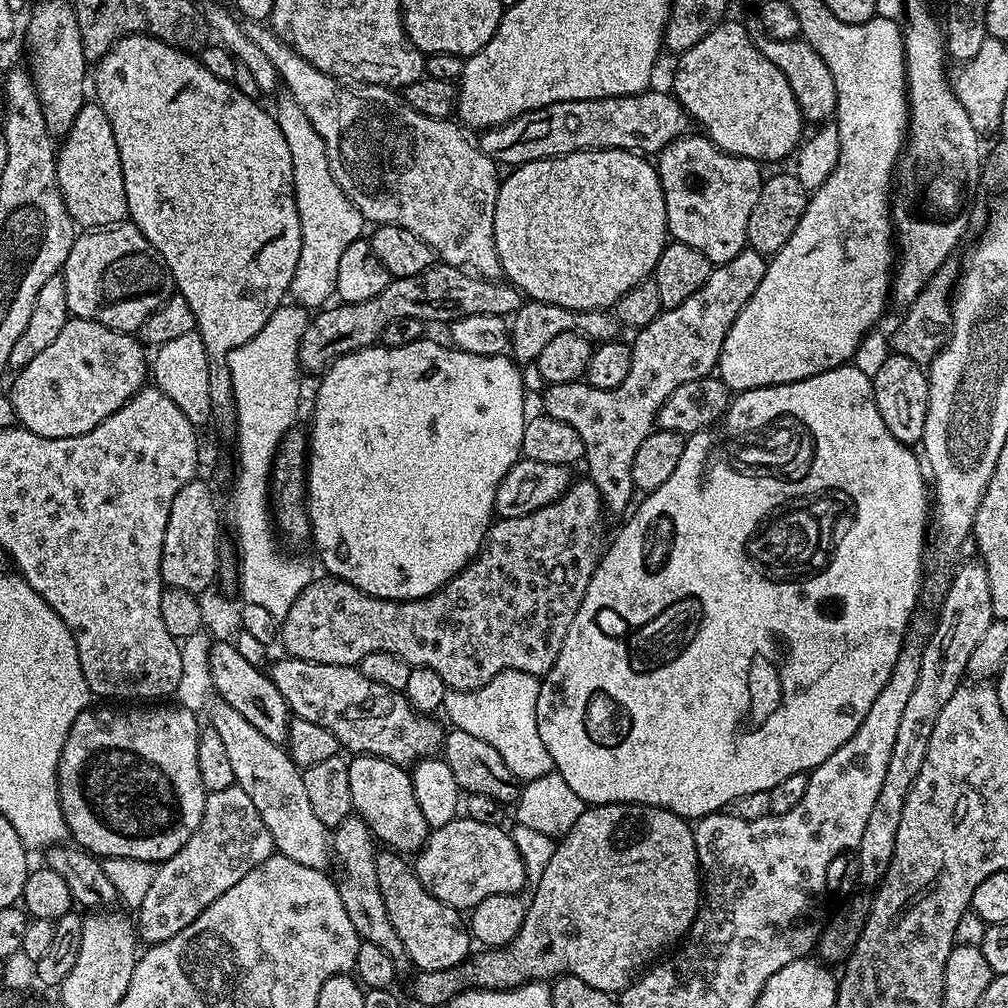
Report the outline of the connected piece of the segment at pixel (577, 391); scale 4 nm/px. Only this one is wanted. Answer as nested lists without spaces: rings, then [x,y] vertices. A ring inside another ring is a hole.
[[[749,247],[730,262],[715,265],[710,278],[706,278],[702,287],[694,290],[682,306],[663,309],[650,326],[635,333],[636,340],[631,341],[630,374],[626,374],[622,386],[614,390],[598,390],[579,379],[549,384],[543,389],[543,415],[566,422],[566,426],[574,426],[584,447],[587,479],[598,490],[600,501],[609,513],[627,513],[633,503],[632,495],[637,491],[632,473],[634,454],[638,454],[638,446],[642,446],[656,428],[662,402],[666,402],[678,386],[701,380],[719,365],[726,334],[742,306],[746,306],[754,290],[758,290],[758,282],[762,282],[767,269],[766,257]]]

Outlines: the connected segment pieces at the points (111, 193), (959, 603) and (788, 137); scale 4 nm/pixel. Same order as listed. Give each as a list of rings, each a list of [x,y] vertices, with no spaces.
[[[85,102],[70,134],[62,138],[56,153],[56,177],[66,210],[81,229],[111,228],[129,219],[126,186],[122,178],[122,162],[118,158],[118,142],[110,130],[110,118],[95,102]]]
[[[983,563],[964,564],[956,573],[951,573],[948,586],[944,589],[940,608],[940,617],[936,620],[936,629],[932,637],[924,644],[924,653],[920,656],[918,682],[906,702],[906,710],[902,714],[902,723],[898,725],[898,738],[894,738],[894,750],[890,750],[890,766],[886,766],[886,778],[882,781],[882,790],[878,790],[878,798],[874,801],[874,810],[870,810],[870,818],[866,821],[866,830],[862,834],[862,842],[858,849],[860,861],[860,884],[879,885],[890,866],[890,858],[894,858],[894,838],[898,838],[898,822],[902,822],[902,806],[906,794],[910,794],[910,786],[914,786],[914,778],[918,778],[918,770],[922,770],[922,758],[926,758],[926,750],[930,746],[930,734],[934,734],[934,722],[938,722],[938,714],[942,714],[942,706],[954,698],[954,690],[965,683],[970,654],[974,654],[974,646],[982,642],[982,634],[992,625],[992,603],[990,602],[990,580],[986,578]]]
[[[721,22],[717,28],[710,30],[710,34],[706,34],[706,38],[702,38],[702,42],[698,42],[698,46],[690,46],[690,50],[679,53],[677,60],[680,61],[676,64],[671,91],[689,117],[704,127],[701,128],[703,135],[722,151],[757,162],[791,157],[801,143],[800,131],[806,128],[794,90],[790,90],[790,82],[786,82],[786,74],[782,74],[782,70],[778,70],[778,66],[774,66],[774,62],[770,62],[758,46],[754,46],[747,27],[743,23],[728,23]]]

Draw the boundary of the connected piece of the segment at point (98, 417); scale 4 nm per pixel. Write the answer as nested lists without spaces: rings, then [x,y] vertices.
[[[70,318],[62,326],[58,338],[38,354],[25,368],[15,373],[16,381],[12,384],[10,395],[16,411],[16,419],[23,427],[29,428],[42,438],[74,438],[94,430],[114,410],[145,387],[150,376],[150,360],[144,357],[145,349],[135,335],[126,332],[115,332],[113,328],[102,326],[93,320]]]

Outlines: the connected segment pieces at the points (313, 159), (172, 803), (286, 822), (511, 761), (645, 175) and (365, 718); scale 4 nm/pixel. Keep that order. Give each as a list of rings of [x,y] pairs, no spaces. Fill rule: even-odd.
[[[284,94],[274,107],[274,115],[282,130],[282,138],[286,138],[286,146],[290,146],[294,198],[298,206],[298,222],[302,226],[302,254],[298,254],[290,296],[301,308],[320,310],[333,299],[338,282],[338,262],[346,246],[365,235],[366,221],[354,202],[346,198],[342,186],[334,182],[326,158],[326,146],[298,102],[291,95]]]
[[[89,706],[74,718],[74,726],[70,726],[56,775],[68,835],[97,858],[117,856],[163,862],[190,842],[190,834],[198,830],[204,817],[208,793],[202,786],[202,774],[198,774],[198,738],[202,724],[196,721],[195,711],[181,706],[132,706],[129,712],[124,709],[127,707],[116,707],[120,708]]]
[[[213,699],[207,705],[207,714],[207,723],[214,730],[218,730],[222,743],[226,746],[231,766],[234,769],[235,787],[246,790],[250,802],[254,802],[254,810],[258,810],[258,814],[262,814],[262,822],[266,822],[266,830],[270,830],[273,849],[281,856],[294,858],[294,862],[302,862],[302,866],[327,869],[329,867],[328,860],[330,864],[333,859],[330,832],[322,822],[318,822],[314,809],[310,807],[303,771],[296,766],[289,753],[281,745],[270,742],[270,738],[266,738],[266,734],[254,730],[254,726],[250,726],[250,722],[246,722],[246,718],[242,718],[242,714],[238,714],[238,710],[234,710],[234,706],[230,706],[224,700]]]
[[[506,670],[486,686],[457,692],[445,691],[442,712],[448,715],[449,725],[458,730],[466,730],[466,734],[474,734],[474,738],[482,738],[482,742],[490,742],[498,754],[502,754],[502,762],[510,766],[510,770],[521,782],[534,778],[542,778],[553,772],[550,750],[546,750],[542,738],[538,734],[538,694],[540,680],[526,674],[522,670]]]
[[[598,148],[515,165],[509,171],[512,173],[500,180],[500,189],[494,206],[494,246],[498,250],[500,270],[507,283],[520,289],[529,301],[537,300],[562,306],[572,312],[595,312],[611,309],[634,286],[649,279],[656,271],[656,263],[662,250],[670,242],[670,233],[666,222],[666,198],[662,194],[660,175],[656,172],[656,164],[648,160],[651,159],[636,152],[625,152],[623,148]]]
[[[283,659],[270,668],[270,675],[282,698],[286,698],[291,715],[328,730],[345,753],[377,756],[401,766],[412,766],[417,760],[435,757],[441,751],[439,726],[431,715],[417,712],[404,692],[370,682],[356,666]]]

